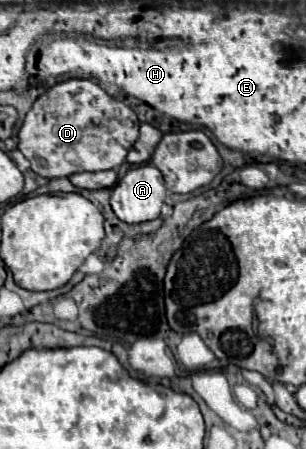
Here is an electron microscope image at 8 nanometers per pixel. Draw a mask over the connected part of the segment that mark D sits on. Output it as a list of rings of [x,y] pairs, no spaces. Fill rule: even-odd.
[[[65,80],[35,100],[19,130],[19,150],[31,162],[35,174],[43,178],[61,178],[85,170],[119,168],[137,138],[139,118],[133,108],[111,98],[91,80]],[[47,162],[49,168],[45,170],[43,164]]]

